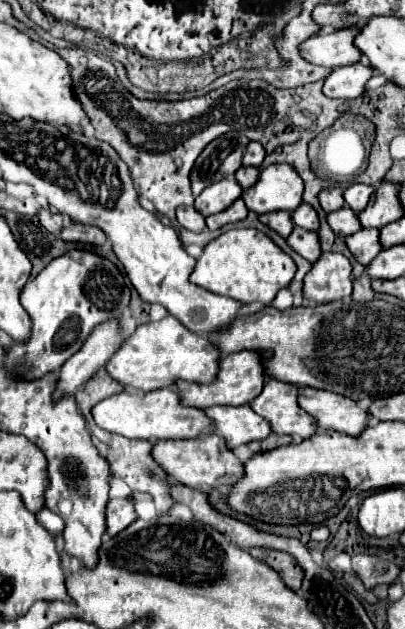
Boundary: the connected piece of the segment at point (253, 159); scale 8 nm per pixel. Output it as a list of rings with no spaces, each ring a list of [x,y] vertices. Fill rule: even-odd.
[[[250,142],[248,148],[246,148],[246,152],[244,152],[244,164],[258,168],[262,164],[264,156],[266,156],[266,152],[264,152],[262,144],[260,142]]]

